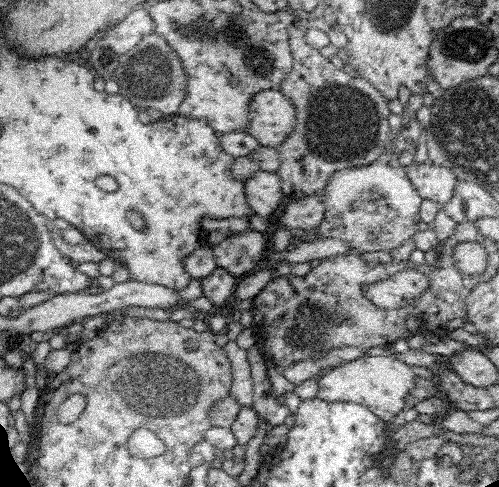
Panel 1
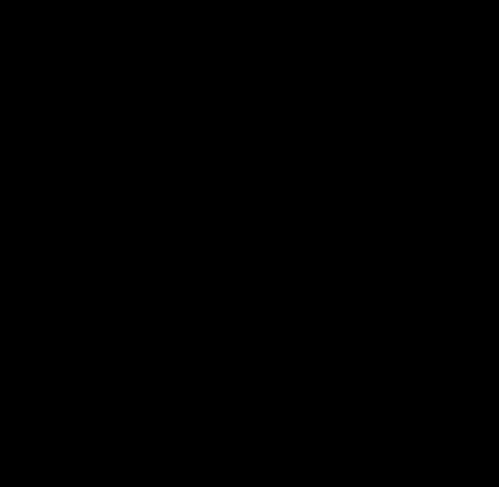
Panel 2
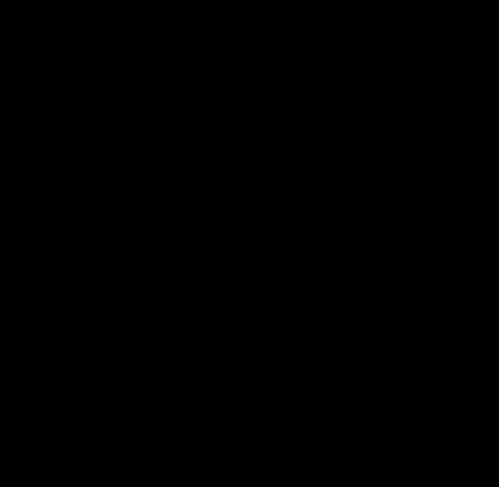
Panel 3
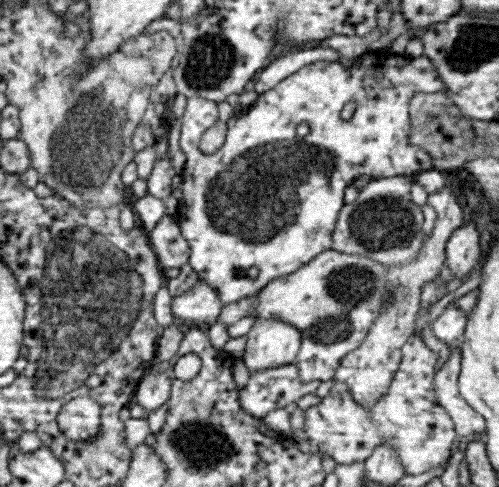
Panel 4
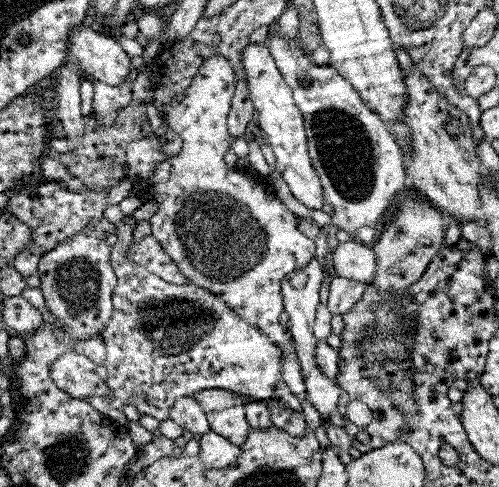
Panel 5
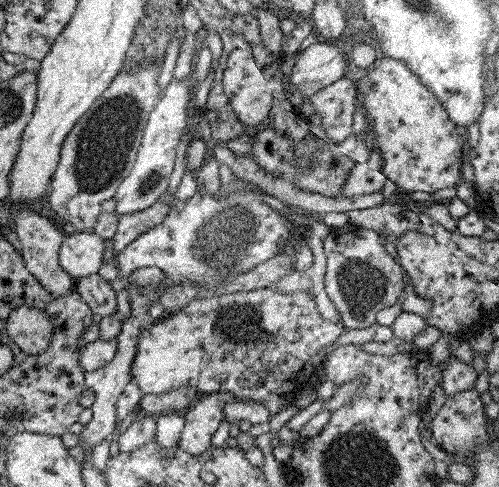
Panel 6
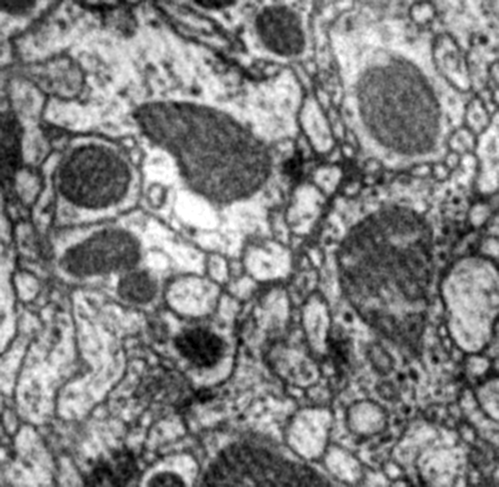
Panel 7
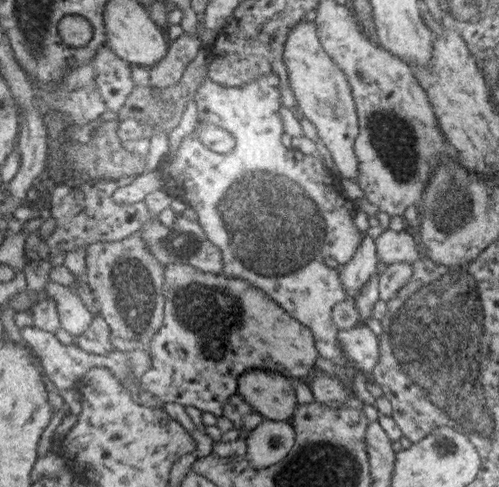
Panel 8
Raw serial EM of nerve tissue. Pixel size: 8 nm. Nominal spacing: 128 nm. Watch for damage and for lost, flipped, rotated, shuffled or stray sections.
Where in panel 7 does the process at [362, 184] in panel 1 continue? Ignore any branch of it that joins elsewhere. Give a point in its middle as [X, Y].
[293, 361]

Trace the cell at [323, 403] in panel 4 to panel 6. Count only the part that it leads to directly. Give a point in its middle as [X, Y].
[366, 469]

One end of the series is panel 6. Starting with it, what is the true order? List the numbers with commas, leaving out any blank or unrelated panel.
6, 5, 8, 4, 7, 1

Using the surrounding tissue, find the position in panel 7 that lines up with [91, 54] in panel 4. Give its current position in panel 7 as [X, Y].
[405, 34]

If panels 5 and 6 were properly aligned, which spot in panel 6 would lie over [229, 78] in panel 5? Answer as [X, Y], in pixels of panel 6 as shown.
[233, 76]

